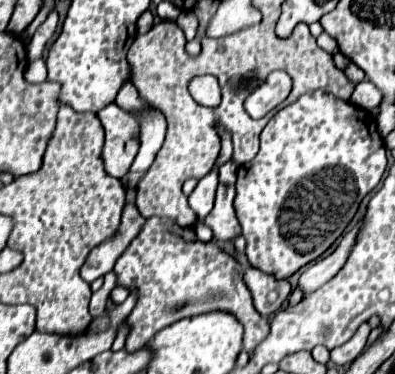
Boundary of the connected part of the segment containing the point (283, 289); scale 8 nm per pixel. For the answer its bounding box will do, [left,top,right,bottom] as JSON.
[244,265,290,317]

